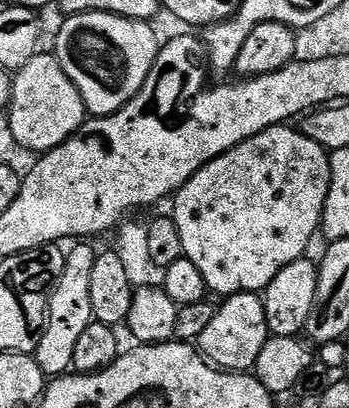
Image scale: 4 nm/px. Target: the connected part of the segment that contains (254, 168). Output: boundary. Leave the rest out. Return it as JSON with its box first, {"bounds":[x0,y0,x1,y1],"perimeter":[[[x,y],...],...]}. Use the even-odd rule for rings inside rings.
{"bounds":[172,125,330,297],"perimeter":[[[290,125],[273,127],[248,141],[244,141],[240,145],[236,145],[228,153],[216,157],[210,163],[205,163],[180,188],[177,195],[173,196],[174,212],[172,212],[172,218],[176,229],[180,229],[182,254],[185,258],[192,261],[192,265],[196,265],[196,269],[200,269],[200,273],[204,276],[204,281],[206,282],[207,292],[214,294],[215,291],[218,297],[265,292],[266,287],[272,281],[272,277],[276,277],[276,273],[280,273],[280,269],[284,269],[284,265],[292,265],[292,261],[303,258],[309,252],[306,250],[309,249],[310,242],[314,239],[314,234],[319,234],[320,228],[323,226],[325,203],[329,193],[330,155],[326,148],[321,147],[317,141],[309,139],[308,136],[302,134],[301,130],[294,128],[293,131],[292,128],[293,126]]]}

